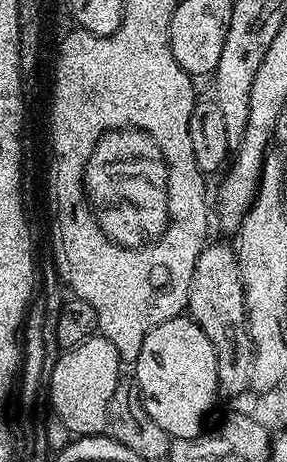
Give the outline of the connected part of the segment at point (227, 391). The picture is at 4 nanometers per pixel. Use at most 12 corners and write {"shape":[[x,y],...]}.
{"shape":[[209,242],[187,314],[216,350],[220,395],[252,382],[235,250]]}

